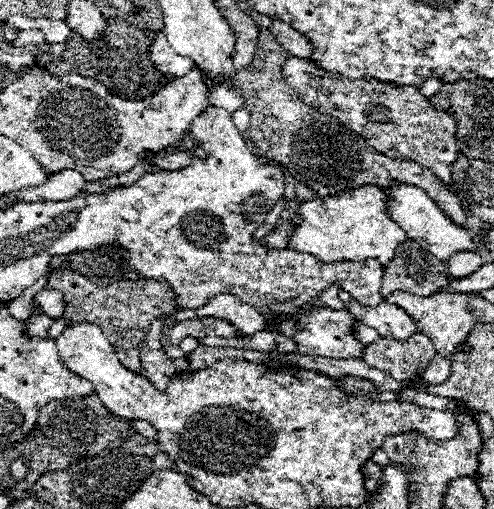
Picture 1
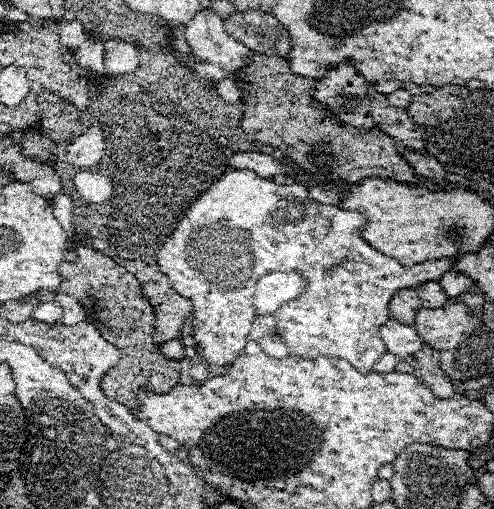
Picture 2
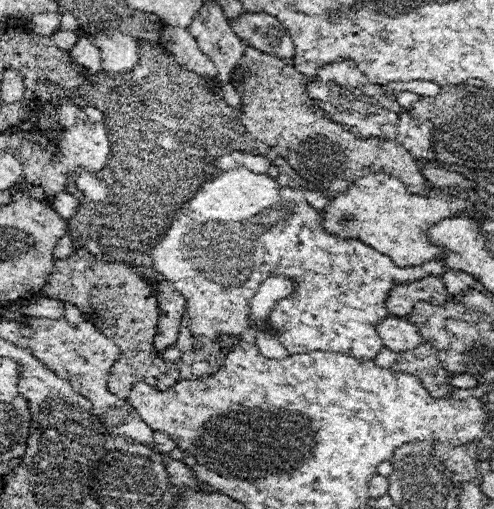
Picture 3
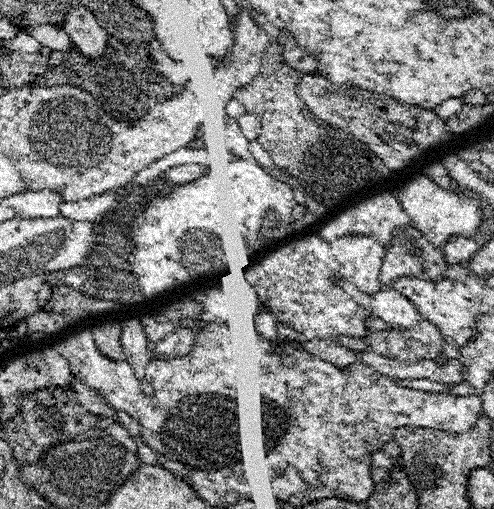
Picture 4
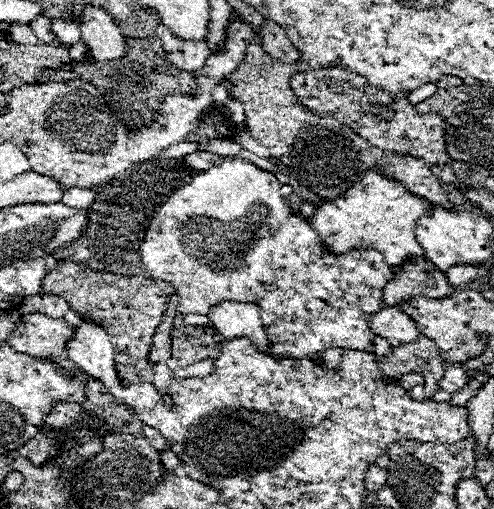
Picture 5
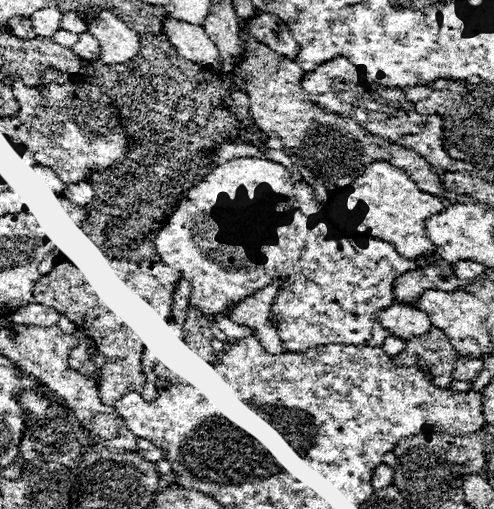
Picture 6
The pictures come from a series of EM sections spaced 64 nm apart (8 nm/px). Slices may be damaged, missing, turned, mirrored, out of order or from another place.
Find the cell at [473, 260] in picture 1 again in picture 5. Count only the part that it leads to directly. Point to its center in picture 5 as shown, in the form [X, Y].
[458, 275]

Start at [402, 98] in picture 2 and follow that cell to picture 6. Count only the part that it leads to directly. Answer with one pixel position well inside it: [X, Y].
[415, 94]

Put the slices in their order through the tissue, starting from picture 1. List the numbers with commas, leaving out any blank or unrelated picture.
1, 4, 5, 6, 3, 2

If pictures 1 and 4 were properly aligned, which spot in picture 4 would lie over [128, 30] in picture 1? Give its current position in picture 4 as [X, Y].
[121, 38]

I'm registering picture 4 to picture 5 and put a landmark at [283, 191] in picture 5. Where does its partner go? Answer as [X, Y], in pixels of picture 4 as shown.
[297, 206]

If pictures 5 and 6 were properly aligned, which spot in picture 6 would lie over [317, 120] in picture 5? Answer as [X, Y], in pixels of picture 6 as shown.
[323, 114]

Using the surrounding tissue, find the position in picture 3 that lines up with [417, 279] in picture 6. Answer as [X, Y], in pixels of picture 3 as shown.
[408, 288]

